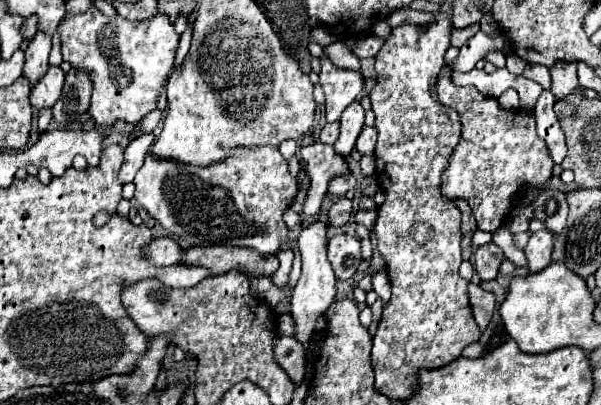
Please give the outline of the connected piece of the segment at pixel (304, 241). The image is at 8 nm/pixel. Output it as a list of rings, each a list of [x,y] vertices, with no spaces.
[[[321,221],[311,223],[305,227],[299,235],[299,251],[301,251],[301,261],[303,261],[303,271],[299,277],[299,283],[293,289],[293,299],[291,299],[291,317],[295,323],[295,339],[309,349],[311,337],[315,333],[315,323],[319,317],[325,315],[325,311],[331,307],[335,299],[335,275],[331,269],[331,263],[327,259],[327,225]]]

